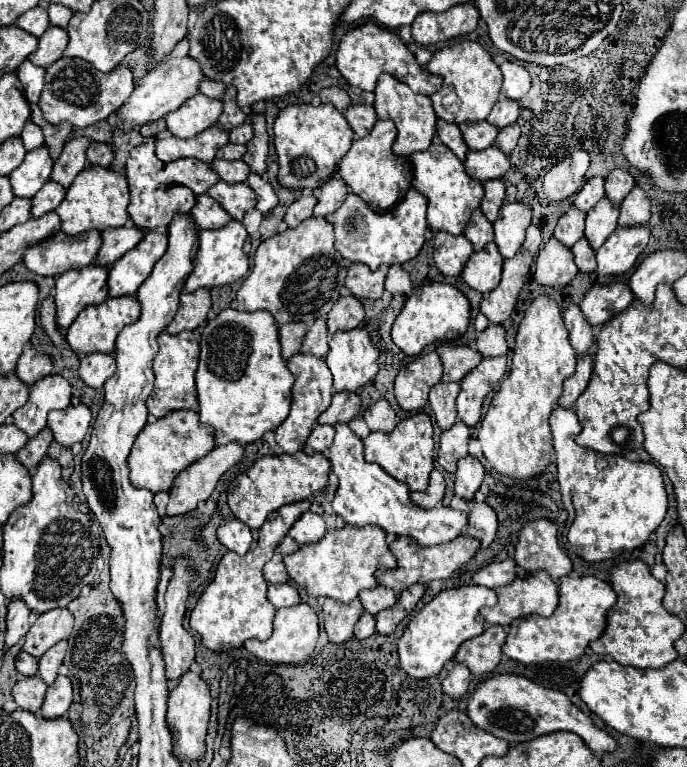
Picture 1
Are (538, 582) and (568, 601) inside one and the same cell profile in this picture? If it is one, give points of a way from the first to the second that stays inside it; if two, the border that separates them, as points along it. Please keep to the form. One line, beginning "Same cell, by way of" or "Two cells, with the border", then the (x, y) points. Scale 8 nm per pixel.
Two cells, with the border (507, 629), (513, 624), (513, 621), (518, 621), (523, 617), (530, 617), (531, 615), (551, 617), (551, 615), (554, 615), (559, 606), (558, 582)

